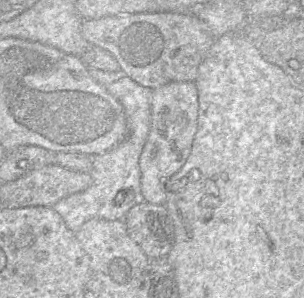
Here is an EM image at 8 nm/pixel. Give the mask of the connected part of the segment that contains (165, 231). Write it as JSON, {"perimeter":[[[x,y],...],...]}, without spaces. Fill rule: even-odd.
{"perimeter":[[[142,202],[123,218],[129,237],[149,259],[166,257],[173,246],[173,221],[163,204]]]}

